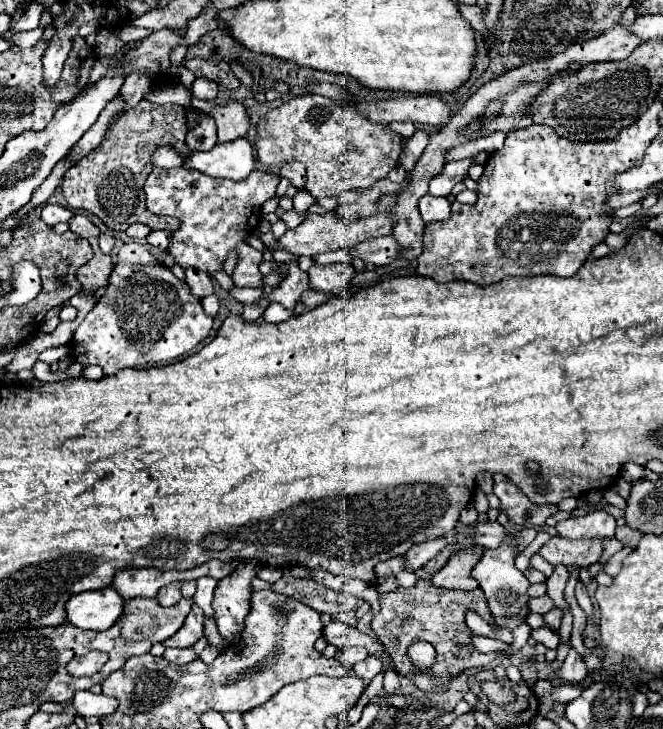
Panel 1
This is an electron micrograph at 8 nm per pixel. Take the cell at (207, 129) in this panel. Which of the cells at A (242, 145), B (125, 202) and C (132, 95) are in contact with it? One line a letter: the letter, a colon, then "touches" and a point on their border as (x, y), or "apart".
A: touches (206, 150)
B: touches (185, 141)
C: apart

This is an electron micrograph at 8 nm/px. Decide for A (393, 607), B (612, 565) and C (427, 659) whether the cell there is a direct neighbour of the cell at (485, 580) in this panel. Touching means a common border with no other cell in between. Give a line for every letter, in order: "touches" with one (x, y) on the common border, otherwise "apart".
A: touches (486, 602)
B: apart
C: apart

